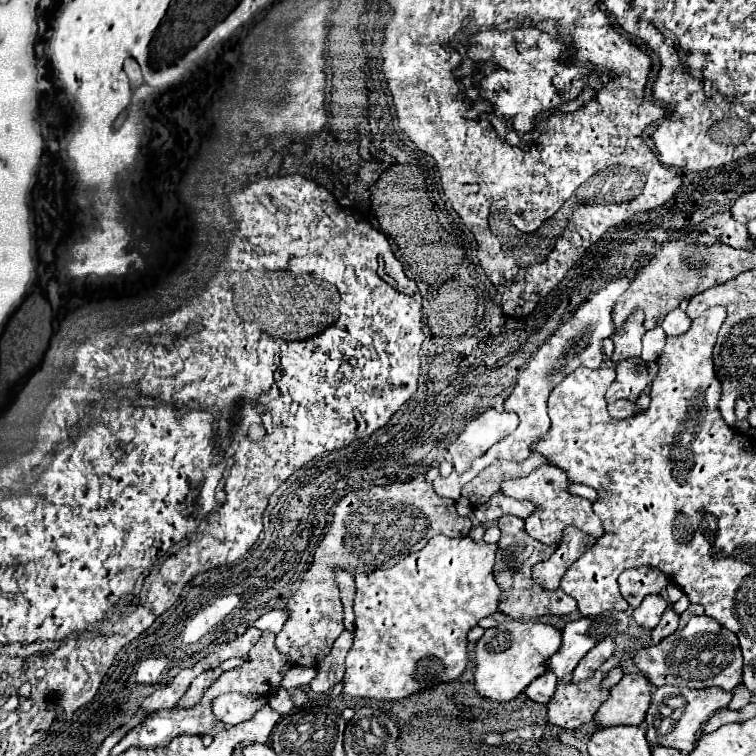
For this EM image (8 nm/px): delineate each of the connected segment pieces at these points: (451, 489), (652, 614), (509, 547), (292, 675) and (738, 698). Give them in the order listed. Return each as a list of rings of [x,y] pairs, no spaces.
[[[628,273],[626,277],[622,277],[618,281],[612,281],[608,285],[608,289],[600,289],[596,293],[590,293],[588,299],[584,299],[584,303],[576,311],[572,311],[572,317],[568,317],[568,321],[562,323],[554,331],[554,335],[534,353],[534,357],[526,365],[528,369],[532,367],[532,371],[528,371],[526,377],[520,371],[518,381],[516,381],[516,387],[514,387],[512,395],[506,399],[506,403],[504,403],[506,411],[512,411],[512,413],[516,413],[520,417],[518,429],[510,437],[498,441],[498,445],[494,445],[484,457],[474,460],[472,469],[462,474],[454,471],[450,477],[438,477],[434,481],[434,491],[439,496],[448,497],[456,501],[460,498],[460,489],[472,477],[476,477],[480,471],[491,465],[494,461],[500,459],[524,461],[526,457],[530,457],[530,453],[532,453],[530,445],[534,445],[534,441],[538,441],[538,437],[544,437],[546,435],[546,429],[550,429],[550,417],[548,417],[548,411],[546,411],[548,393],[562,379],[562,375],[570,373],[572,369],[576,369],[576,367],[600,367],[600,363],[602,363],[602,339],[610,337],[612,331],[614,331],[614,325],[612,325],[612,319],[610,319],[612,307],[614,307],[616,299],[628,289],[628,285],[632,283],[632,279],[634,279],[634,273]]]
[[[648,595],[638,609],[634,609],[634,619],[638,625],[646,629],[654,629],[660,623],[660,617],[664,609],[668,607],[668,601],[662,595]]]
[[[510,515],[500,517],[498,527],[502,531],[502,537],[498,541],[500,553],[496,553],[494,573],[496,573],[498,585],[504,589],[504,599],[502,599],[500,611],[510,615],[512,619],[526,619],[526,621],[542,617],[542,615],[570,615],[572,611],[576,611],[574,597],[566,595],[562,589],[558,589],[558,591],[538,589],[530,577],[532,565],[542,559],[548,559],[556,551],[556,547],[532,539],[524,531],[524,519],[520,519],[520,517],[510,517]]]
[[[294,665],[286,675],[284,675],[284,681],[282,681],[282,687],[304,687],[308,685],[312,679],[316,677],[316,667],[300,667],[300,665]]]
[[[740,685],[740,687],[736,687],[734,697],[732,697],[732,701],[728,703],[728,709],[730,709],[730,711],[738,711],[740,707],[744,707],[744,705],[748,705],[748,703],[750,703],[750,691],[748,691],[744,685]]]

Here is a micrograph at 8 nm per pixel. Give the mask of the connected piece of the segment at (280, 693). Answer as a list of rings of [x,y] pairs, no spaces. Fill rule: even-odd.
[[[278,689],[272,697],[270,697],[270,707],[274,707],[274,711],[278,711],[280,715],[288,715],[294,709],[294,703],[290,699],[290,693],[284,689]]]

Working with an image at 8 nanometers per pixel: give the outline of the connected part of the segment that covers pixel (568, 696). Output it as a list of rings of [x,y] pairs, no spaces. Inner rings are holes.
[[[612,657],[594,673],[592,679],[586,679],[578,685],[560,681],[554,697],[548,703],[548,719],[552,725],[564,729],[576,729],[594,719],[598,707],[610,697],[610,689],[602,685],[610,669],[618,665],[618,659]]]

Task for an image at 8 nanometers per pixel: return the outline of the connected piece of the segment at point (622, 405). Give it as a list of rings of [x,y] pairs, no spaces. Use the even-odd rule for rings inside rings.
[[[620,399],[620,401],[614,401],[608,405],[608,411],[611,417],[621,420],[632,417],[638,413],[638,407],[634,401],[626,401],[626,399]]]

